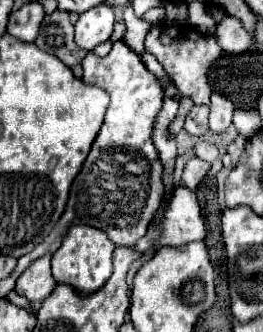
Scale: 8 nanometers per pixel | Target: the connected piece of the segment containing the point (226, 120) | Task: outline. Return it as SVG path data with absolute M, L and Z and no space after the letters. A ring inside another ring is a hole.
M212 93L212 103L210 103L210 131L214 135L224 133L230 127L230 123L232 123L232 115L234 115L232 101L228 101L226 97L222 97L220 93Z

